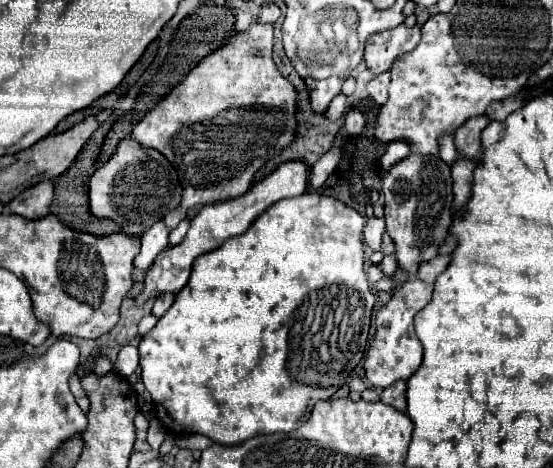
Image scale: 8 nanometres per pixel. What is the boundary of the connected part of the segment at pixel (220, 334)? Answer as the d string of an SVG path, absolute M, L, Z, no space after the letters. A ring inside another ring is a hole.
M304 192L302 196L282 198L274 202L262 216L258 216L258 220L242 236L230 238L220 248L202 254L194 260L188 284L176 294L176 300L168 308L168 312L146 336L142 336L138 344L142 382L150 392L152 400L156 402L160 420L170 432L174 434L198 432L218 444L240 444L248 438L254 438L256 434L292 432L310 416L310 410L318 400L332 398L334 392L346 384L350 372L364 354L370 330L370 314L374 306L374 294L366 282L364 272L364 248L362 248L364 226L366 218L358 210L342 204L332 196L320 192Z

